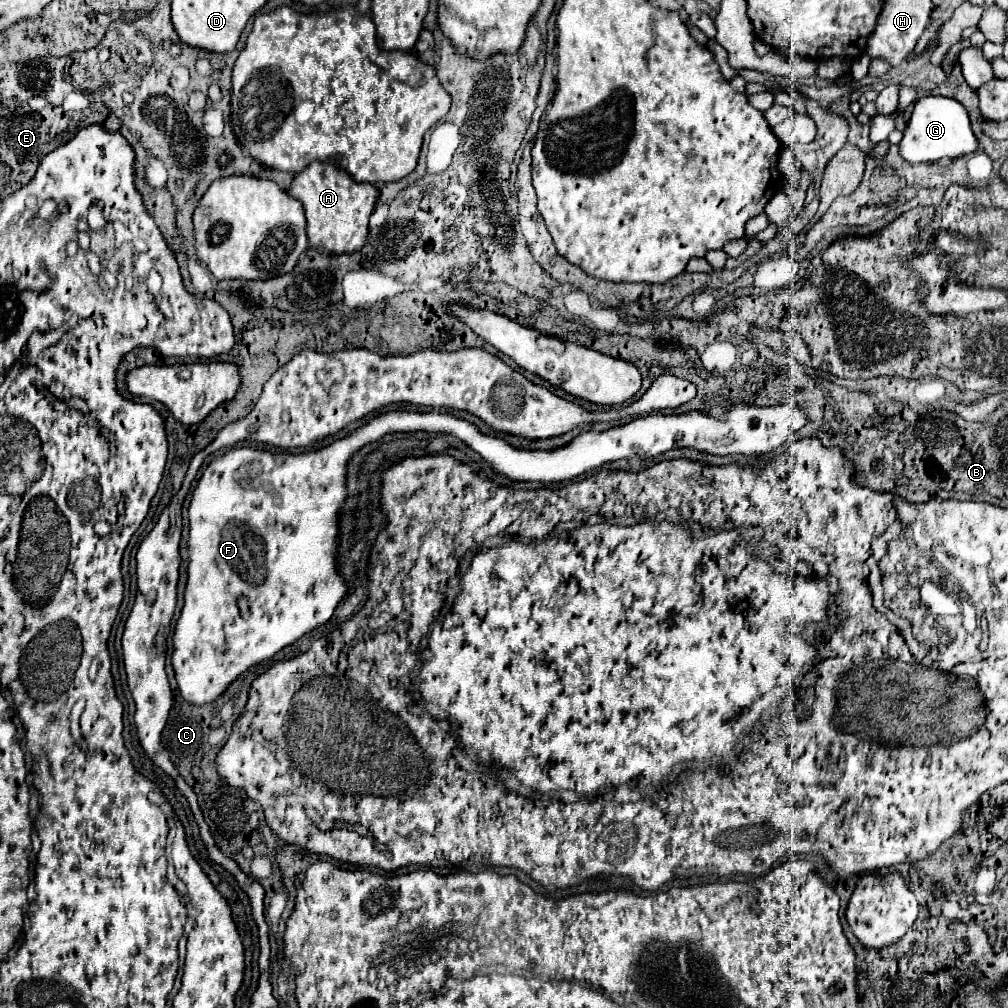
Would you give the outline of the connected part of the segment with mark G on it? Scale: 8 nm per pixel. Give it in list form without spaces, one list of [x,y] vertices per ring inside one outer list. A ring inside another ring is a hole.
[[[924,96],[914,104],[908,128],[900,142],[900,154],[908,164],[936,162],[940,158],[958,158],[976,152],[978,138],[972,132],[968,110],[954,98],[946,96]]]

